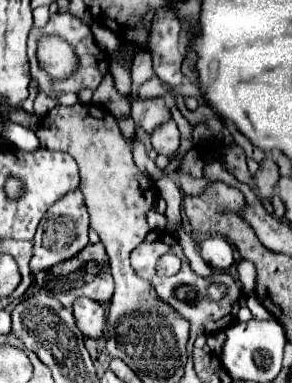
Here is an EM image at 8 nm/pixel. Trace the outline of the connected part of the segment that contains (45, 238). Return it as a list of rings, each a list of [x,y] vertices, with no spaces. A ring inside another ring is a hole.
[[[79,190],[65,194],[59,198],[43,216],[39,222],[37,234],[33,238],[35,254],[31,258],[31,274],[37,274],[39,270],[51,268],[59,262],[65,262],[67,258],[73,258],[77,252],[81,252],[87,246],[87,230],[89,230],[89,214],[83,202],[83,194]]]

